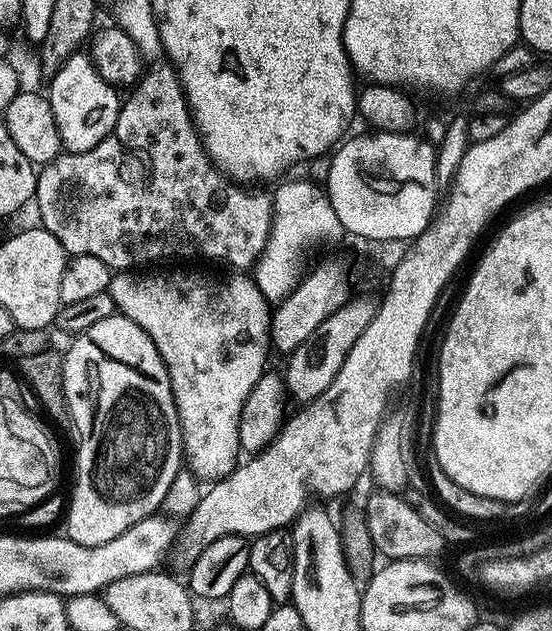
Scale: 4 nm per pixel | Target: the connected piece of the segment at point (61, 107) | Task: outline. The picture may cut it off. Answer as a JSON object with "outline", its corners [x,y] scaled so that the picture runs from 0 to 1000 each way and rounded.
{"outline":[[[136,81],[98,122],[89,127],[89,157],[96,168],[96,187],[103,187],[103,206],[121,241],[168,238],[176,225],[208,208],[219,152],[210,141],[183,124],[172,100],[156,81]]]}

